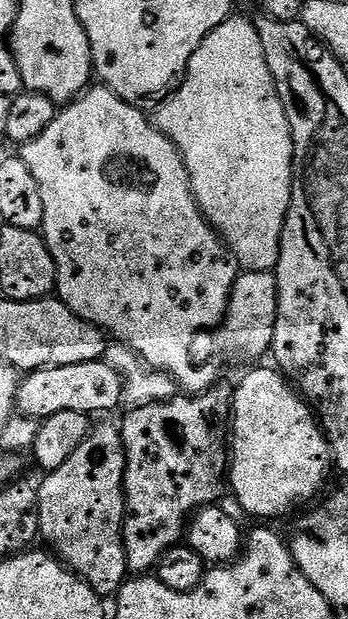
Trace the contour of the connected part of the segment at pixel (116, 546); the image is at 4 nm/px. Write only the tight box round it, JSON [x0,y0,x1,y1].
[38,425,128,598]

